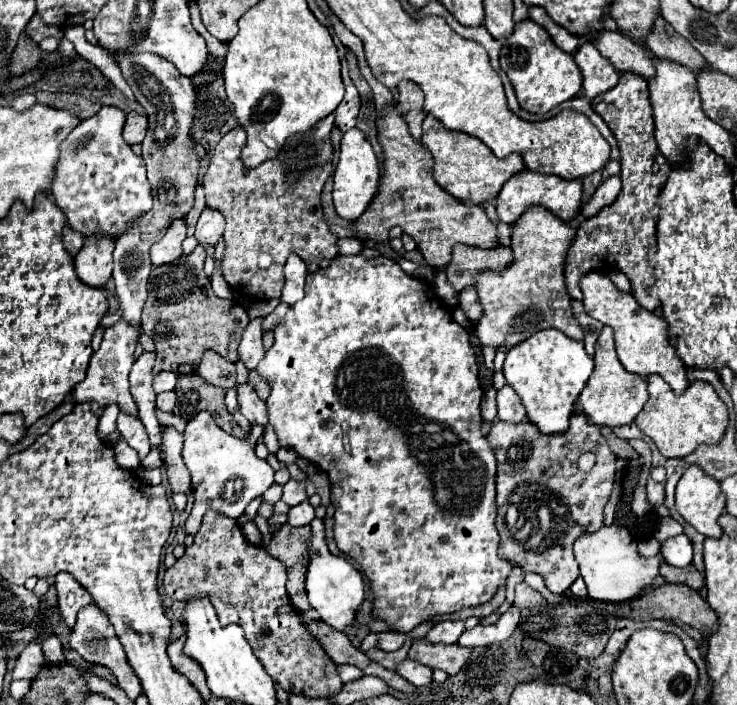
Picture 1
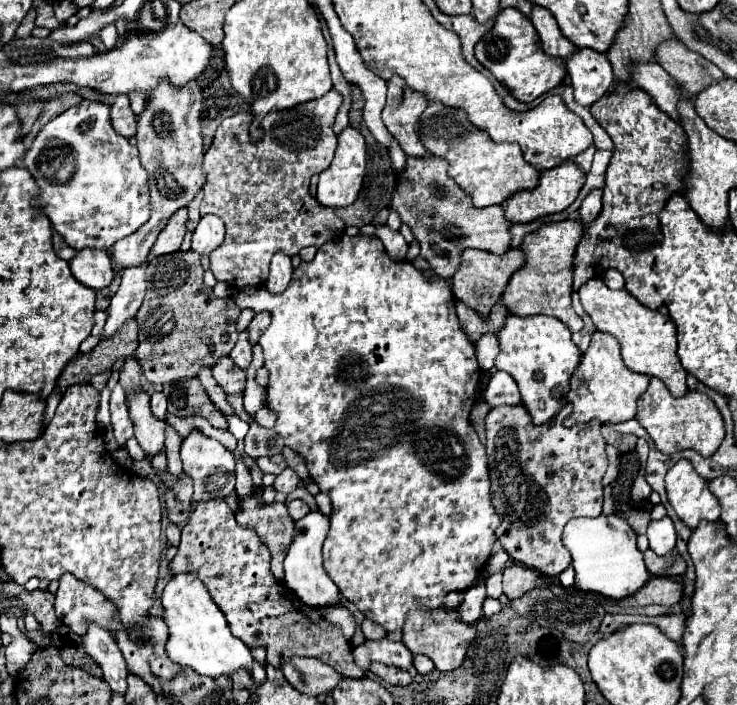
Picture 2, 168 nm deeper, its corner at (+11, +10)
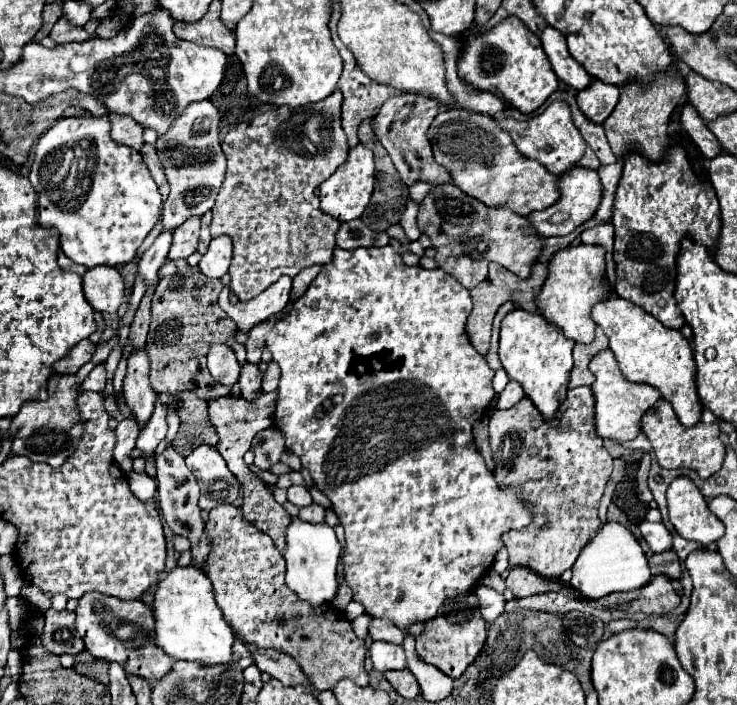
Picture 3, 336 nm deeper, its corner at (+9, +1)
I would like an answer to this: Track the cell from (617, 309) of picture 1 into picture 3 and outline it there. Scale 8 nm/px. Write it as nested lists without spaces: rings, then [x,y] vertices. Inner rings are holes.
[[[612,297],[604,303],[598,303],[592,313],[592,319],[610,337],[610,349],[622,369],[622,375],[632,383],[648,383],[656,387],[662,397],[672,403],[674,413],[682,425],[692,427],[694,423],[698,423],[702,415],[702,403],[698,399],[694,379],[694,351],[684,339],[684,335],[676,329],[664,327],[642,307],[620,297]]]

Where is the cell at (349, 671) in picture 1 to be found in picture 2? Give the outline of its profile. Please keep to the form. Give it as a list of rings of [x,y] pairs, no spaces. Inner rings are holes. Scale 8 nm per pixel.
[[[388,638],[376,642],[366,640],[362,646],[356,646],[352,654],[356,666],[362,666],[364,670],[368,670],[372,660],[392,664],[400,670],[412,670],[412,652],[402,642],[392,642]]]

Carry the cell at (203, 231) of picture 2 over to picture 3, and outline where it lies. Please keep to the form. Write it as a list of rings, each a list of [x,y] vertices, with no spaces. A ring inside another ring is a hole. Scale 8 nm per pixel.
[[[222,235],[222,237],[212,239],[208,253],[202,257],[198,267],[202,269],[206,277],[222,279],[222,275],[228,273],[230,259],[232,259],[232,241],[226,235]]]

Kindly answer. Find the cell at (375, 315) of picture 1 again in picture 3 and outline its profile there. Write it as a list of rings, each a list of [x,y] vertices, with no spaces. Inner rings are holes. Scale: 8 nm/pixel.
[[[336,247],[334,259],[324,265],[318,277],[310,283],[306,293],[294,303],[288,317],[280,319],[266,337],[266,345],[272,351],[272,361],[282,369],[280,377],[280,397],[276,405],[274,423],[286,439],[286,449],[296,453],[302,465],[310,471],[316,487],[332,501],[344,531],[346,531],[346,549],[344,549],[344,579],[346,585],[354,591],[354,601],[366,607],[366,613],[378,619],[390,619],[398,629],[406,631],[412,623],[424,623],[432,619],[438,607],[446,597],[456,597],[474,589],[480,577],[490,569],[494,555],[504,547],[502,533],[526,527],[532,521],[532,509],[522,497],[522,491],[508,489],[504,491],[502,483],[486,469],[482,455],[476,451],[472,439],[472,423],[478,421],[486,407],[492,403],[496,391],[492,389],[494,371],[488,367],[486,359],[472,347],[466,335],[466,319],[472,311],[470,291],[464,289],[450,273],[442,269],[424,269],[408,267],[400,255],[390,247],[360,247],[346,251]]]

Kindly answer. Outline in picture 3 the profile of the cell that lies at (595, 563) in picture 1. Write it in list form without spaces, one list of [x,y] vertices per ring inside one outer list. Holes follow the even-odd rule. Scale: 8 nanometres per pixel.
[[[606,523],[596,537],[582,549],[580,557],[576,559],[572,567],[572,581],[570,585],[584,593],[588,599],[600,599],[610,593],[628,593],[628,591],[638,591],[642,589],[648,581],[652,579],[646,555],[636,541],[636,537],[622,527],[620,523]],[[600,539],[602,543],[602,565],[600,565]]]

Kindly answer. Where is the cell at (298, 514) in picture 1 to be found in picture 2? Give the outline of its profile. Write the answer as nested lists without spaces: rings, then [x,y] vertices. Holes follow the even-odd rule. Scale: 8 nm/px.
[[[292,500],[292,502],[288,502],[286,506],[288,506],[288,514],[290,514],[294,520],[300,520],[300,518],[304,518],[304,516],[310,512],[310,508],[308,508],[302,500]]]

